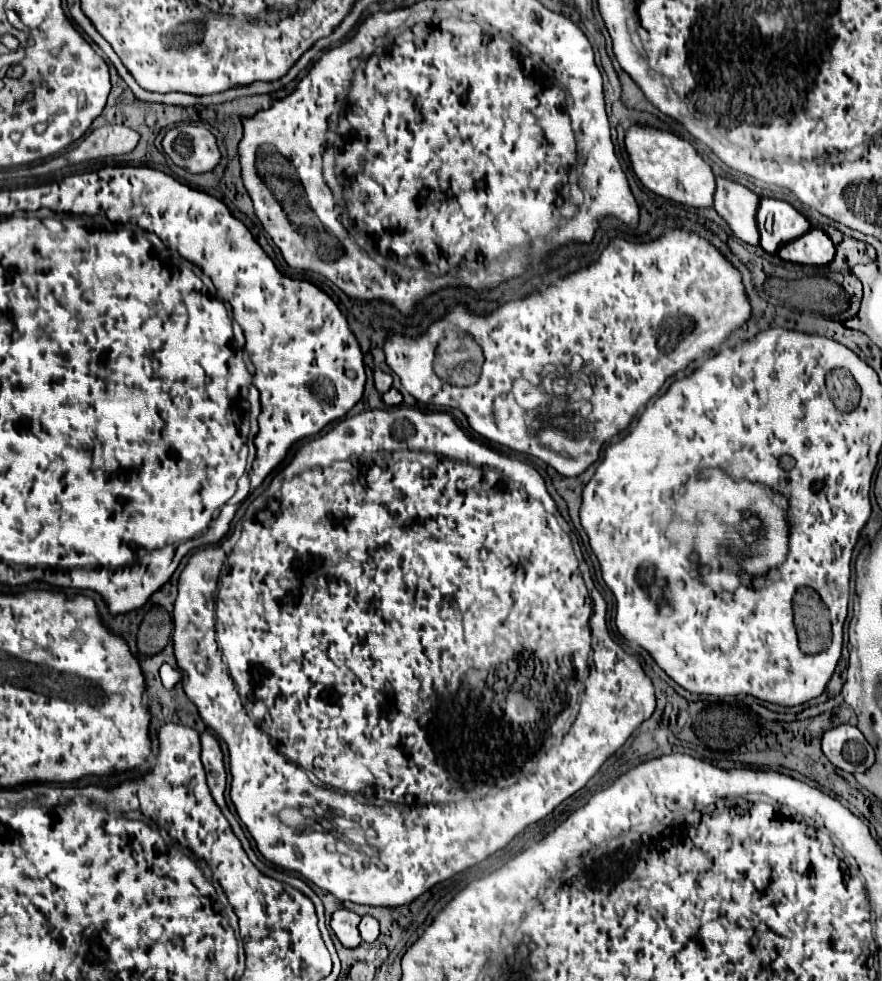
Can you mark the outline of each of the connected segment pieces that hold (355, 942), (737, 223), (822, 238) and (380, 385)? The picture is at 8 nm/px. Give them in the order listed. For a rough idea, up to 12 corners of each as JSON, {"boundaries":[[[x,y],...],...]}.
{"boundaries":[[[348,909],[332,915],[330,927],[344,947],[362,943],[360,915]],[[716,177],[714,209],[732,233],[758,245],[758,195]],[[822,229],[780,247],[792,263],[826,265],[834,259],[834,243]],[[382,369],[374,371],[374,385],[380,393],[392,387],[392,377]]]}

